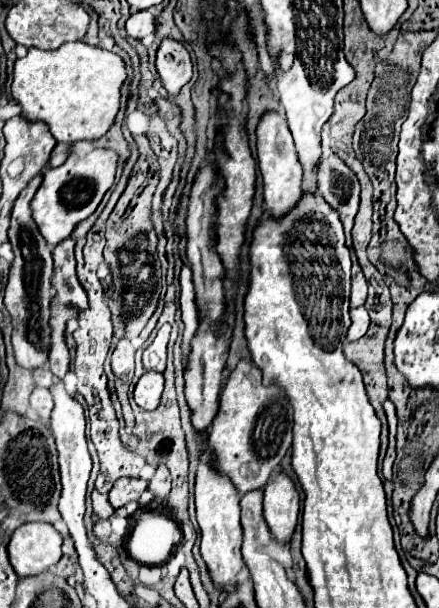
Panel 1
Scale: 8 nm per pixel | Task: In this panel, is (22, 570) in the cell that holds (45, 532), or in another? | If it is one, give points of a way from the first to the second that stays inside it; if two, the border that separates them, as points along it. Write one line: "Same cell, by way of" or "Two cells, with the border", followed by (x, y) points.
Same cell, by way of (32, 552)

